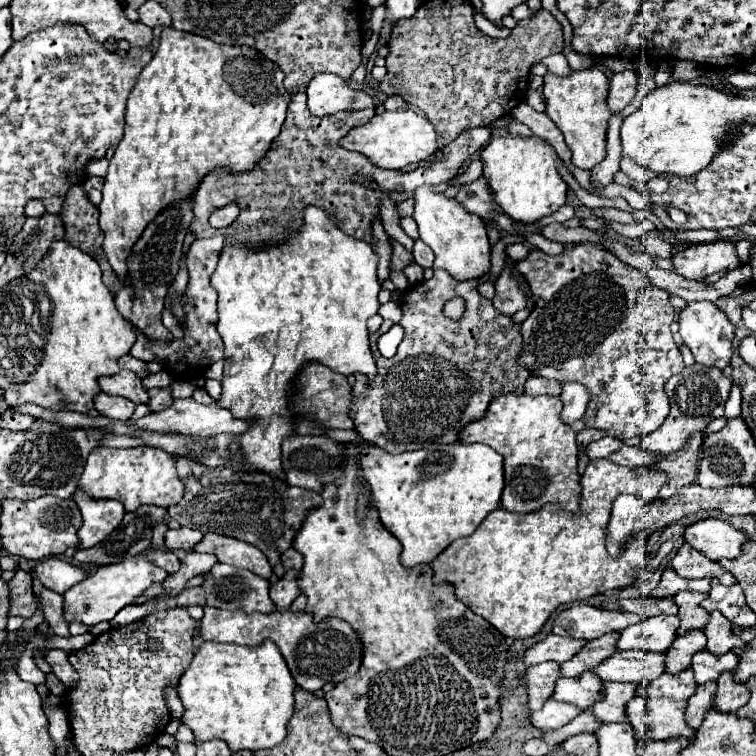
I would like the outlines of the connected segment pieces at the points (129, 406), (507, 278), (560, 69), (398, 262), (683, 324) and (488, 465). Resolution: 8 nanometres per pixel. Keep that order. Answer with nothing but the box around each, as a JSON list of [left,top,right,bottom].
[[94,392,136,420],[494,268,528,316],[542,54,570,74],[392,242,412,270],[680,302,734,368],[362,442,504,566]]

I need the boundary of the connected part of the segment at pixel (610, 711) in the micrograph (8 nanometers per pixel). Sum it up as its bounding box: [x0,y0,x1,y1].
[590,682,640,722]

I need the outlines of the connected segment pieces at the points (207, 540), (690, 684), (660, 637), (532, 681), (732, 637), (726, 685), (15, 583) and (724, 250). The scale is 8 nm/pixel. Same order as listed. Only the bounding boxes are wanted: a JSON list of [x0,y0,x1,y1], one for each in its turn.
[[194,532,272,578],[638,670,696,700],[616,616,678,652],[524,662,560,710],[704,612,744,656],[712,672,748,712],[8,570,38,618],[672,240,742,280]]

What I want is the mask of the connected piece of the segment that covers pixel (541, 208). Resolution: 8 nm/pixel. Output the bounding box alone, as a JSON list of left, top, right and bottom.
[482,136,568,224]

